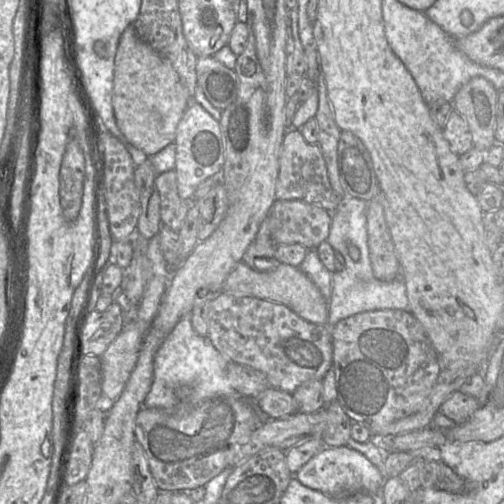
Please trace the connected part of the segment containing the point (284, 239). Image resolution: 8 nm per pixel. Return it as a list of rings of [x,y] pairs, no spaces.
[[[276,199],[267,217],[275,244],[298,243],[308,250],[326,241],[332,221],[332,213],[301,200]]]

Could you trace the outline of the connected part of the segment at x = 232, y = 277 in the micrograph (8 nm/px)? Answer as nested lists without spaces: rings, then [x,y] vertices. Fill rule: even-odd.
[[[245,262],[238,263],[225,279],[222,292],[233,296],[249,296],[286,305],[298,316],[314,324],[325,325],[328,318],[328,302],[313,282],[298,267],[280,264],[268,272],[258,272]]]

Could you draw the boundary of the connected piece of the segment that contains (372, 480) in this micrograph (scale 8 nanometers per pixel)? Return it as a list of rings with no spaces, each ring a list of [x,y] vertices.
[[[348,445],[323,447],[315,456],[293,474],[304,486],[340,500],[357,492],[375,494],[383,487],[385,478],[381,471],[361,452]]]

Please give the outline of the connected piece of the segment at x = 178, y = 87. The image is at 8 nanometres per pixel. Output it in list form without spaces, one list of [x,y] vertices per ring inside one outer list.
[[[134,24],[129,25],[120,36],[116,56],[114,59],[114,89],[113,89],[113,98],[112,98],[112,104],[113,104],[117,125],[120,131],[124,134],[124,136],[128,140],[128,142],[131,143],[137,149],[143,151],[148,157],[155,155],[156,153],[164,149],[166,146],[168,146],[170,143],[174,142],[178,123],[181,120],[186,108],[191,102],[193,102],[193,100],[190,98],[188,91],[181,83],[179,75],[174,70],[170,61],[165,57],[161,56],[151,46],[149,46],[147,43],[143,42],[139,38],[136,29],[134,27]]]

